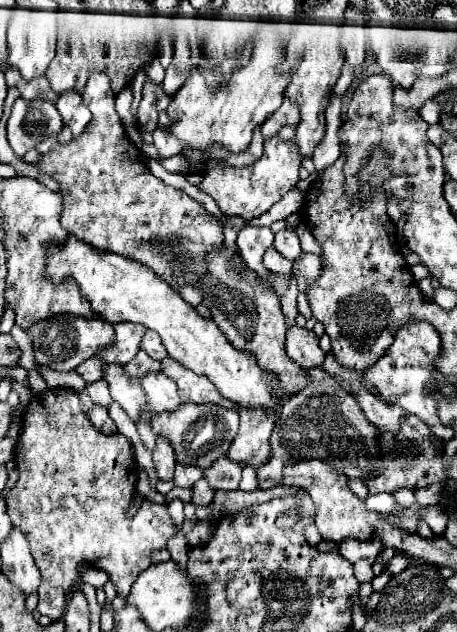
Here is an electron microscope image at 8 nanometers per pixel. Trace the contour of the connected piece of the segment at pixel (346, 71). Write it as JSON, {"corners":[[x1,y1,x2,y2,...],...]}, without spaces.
{"corners":[[347,63,343,65,341,77,339,77,339,81,337,81,337,87,333,89,335,95,339,95,339,97,345,95,345,91,349,89,349,85,351,85,351,81,353,81,353,71,355,71,355,67,351,67,351,65,347,65]]}

